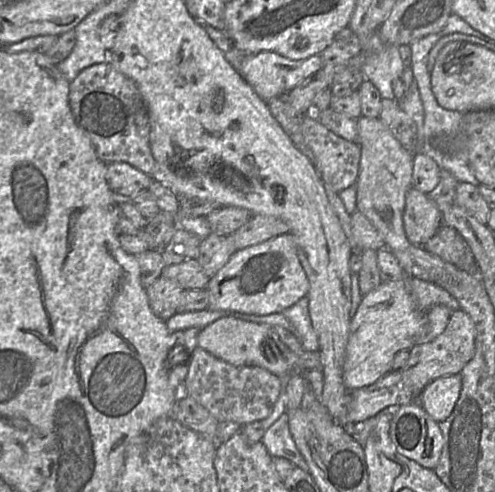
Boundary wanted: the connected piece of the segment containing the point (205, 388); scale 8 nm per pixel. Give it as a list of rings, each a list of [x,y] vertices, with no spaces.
[[[201,347],[193,350],[189,368],[181,387],[181,395],[193,398],[206,408],[219,422],[233,421],[240,425],[266,418],[284,390],[284,379],[259,366],[235,366],[215,357]]]

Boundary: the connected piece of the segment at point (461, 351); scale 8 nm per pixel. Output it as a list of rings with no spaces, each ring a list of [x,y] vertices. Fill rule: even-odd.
[[[455,310],[451,313],[445,329],[432,341],[417,344],[409,350],[409,358],[405,365],[398,370],[391,370],[386,375],[392,372],[399,372],[402,380],[400,385],[403,387],[421,391],[428,383],[435,380],[438,377],[447,375],[459,374],[464,366],[473,358],[475,354],[475,326],[471,318],[461,310]]]

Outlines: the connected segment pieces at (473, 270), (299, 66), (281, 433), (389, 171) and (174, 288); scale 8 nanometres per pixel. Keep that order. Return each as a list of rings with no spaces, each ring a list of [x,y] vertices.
[[[440,226],[421,247],[438,256],[443,262],[452,264],[472,275],[479,275],[472,252],[463,237],[450,226]]]
[[[275,52],[251,55],[238,72],[257,95],[268,102],[283,96],[323,67],[319,55],[292,60]]]
[[[286,411],[272,423],[260,441],[271,456],[289,460],[296,467],[309,472],[308,464],[298,450],[289,430],[288,414]]]
[[[358,117],[358,136],[361,156],[356,182],[357,210],[377,229],[387,248],[391,250],[404,250],[411,245],[403,228],[403,212],[406,202],[406,193],[411,187],[412,157],[393,133],[381,122],[379,117]]]
[[[159,277],[145,287],[149,306],[159,319],[166,321],[176,313],[180,296],[184,288],[176,282]]]

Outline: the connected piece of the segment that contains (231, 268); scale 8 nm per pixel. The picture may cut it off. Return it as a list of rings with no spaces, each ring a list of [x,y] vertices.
[[[287,233],[234,252],[226,264],[210,277],[205,289],[209,294],[208,309],[262,316],[282,312],[292,306],[307,295],[309,283],[298,258],[294,237]]]

